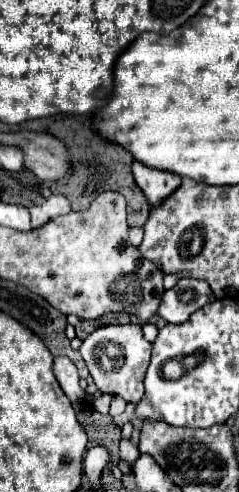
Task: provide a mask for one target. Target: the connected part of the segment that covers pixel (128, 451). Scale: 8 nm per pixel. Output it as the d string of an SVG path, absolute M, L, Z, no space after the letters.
M122 438L122 442L120 442L120 458L124 458L128 464L132 464L138 456L140 456L138 448L130 440L124 440Z

